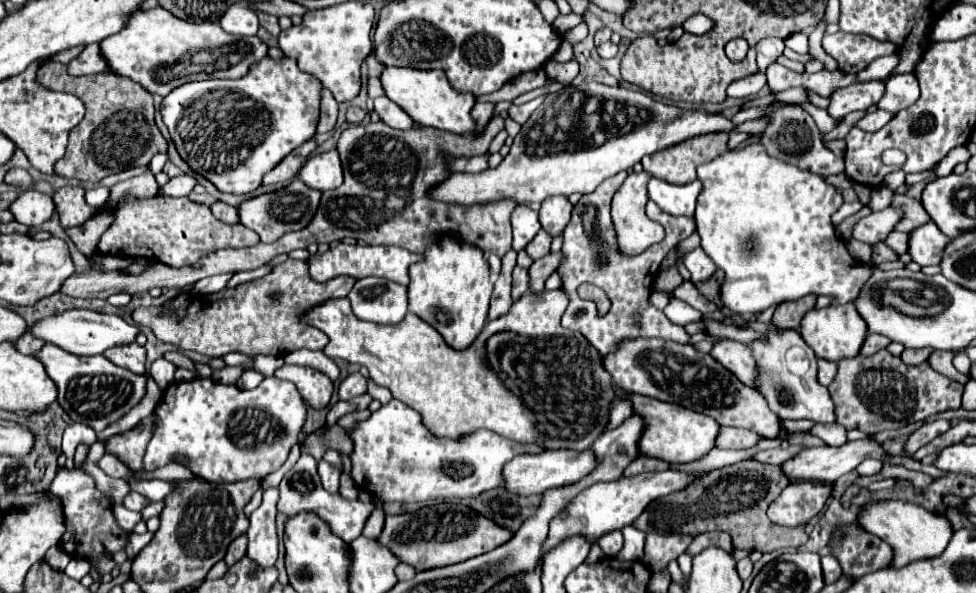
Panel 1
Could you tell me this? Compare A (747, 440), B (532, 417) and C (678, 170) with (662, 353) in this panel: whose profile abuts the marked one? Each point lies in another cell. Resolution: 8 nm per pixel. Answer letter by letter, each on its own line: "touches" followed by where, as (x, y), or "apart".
A: touches (744, 428)
B: touches (609, 372)
C: apart

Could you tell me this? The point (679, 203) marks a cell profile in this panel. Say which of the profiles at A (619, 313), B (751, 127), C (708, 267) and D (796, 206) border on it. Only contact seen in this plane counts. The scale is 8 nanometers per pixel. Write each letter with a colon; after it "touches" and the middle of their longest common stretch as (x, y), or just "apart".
A: touches (669, 212)
B: apart
C: apart
D: touches (698, 195)

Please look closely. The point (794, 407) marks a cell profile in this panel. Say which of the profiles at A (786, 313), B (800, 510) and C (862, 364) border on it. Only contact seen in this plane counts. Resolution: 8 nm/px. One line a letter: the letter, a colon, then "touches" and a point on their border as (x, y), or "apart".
A: touches (786, 328)
B: apart
C: touches (833, 403)

